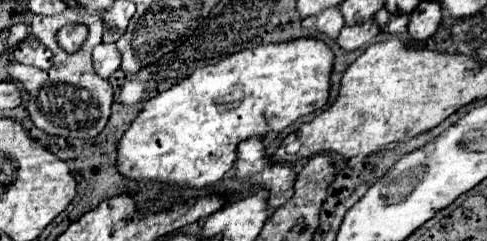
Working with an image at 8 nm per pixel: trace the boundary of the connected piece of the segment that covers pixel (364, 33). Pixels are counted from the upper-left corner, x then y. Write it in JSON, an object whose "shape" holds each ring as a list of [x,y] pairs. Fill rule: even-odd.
{"shape":[[[366,20],[356,26],[344,26],[340,30],[340,36],[336,42],[342,50],[350,52],[350,50],[358,50],[358,48],[370,44],[378,34],[380,34],[380,28],[374,24],[374,20]]]}

